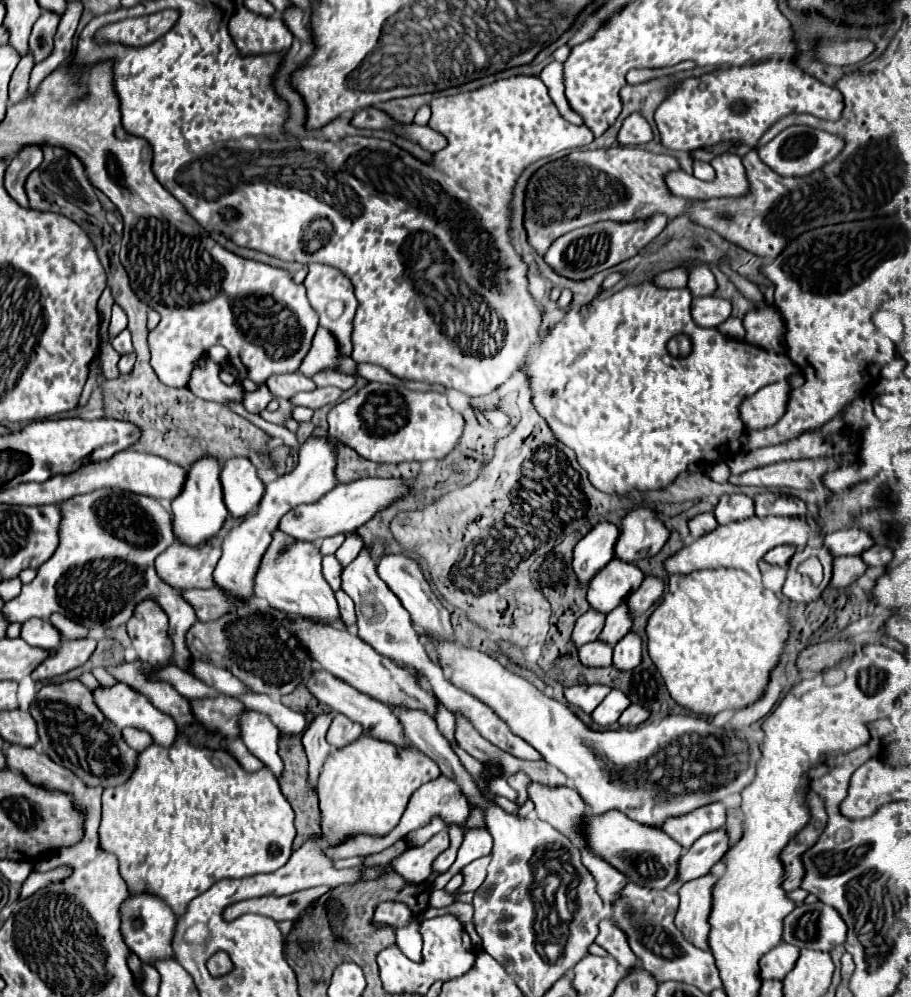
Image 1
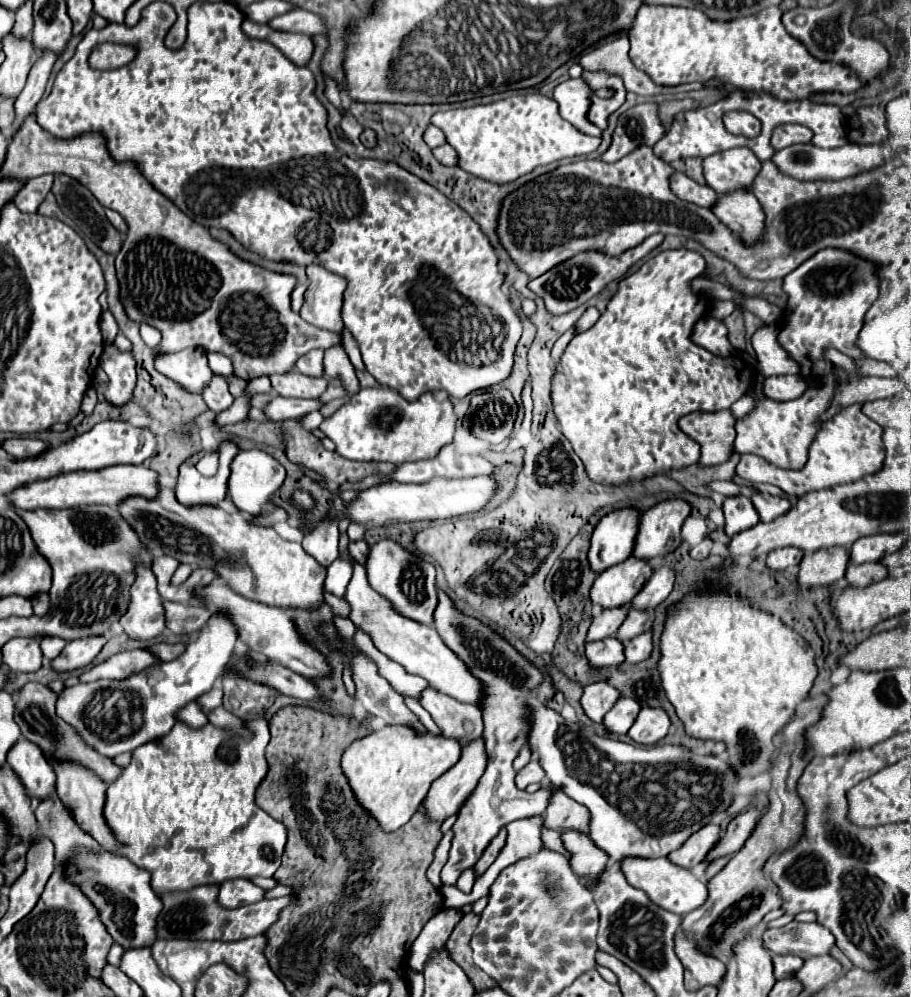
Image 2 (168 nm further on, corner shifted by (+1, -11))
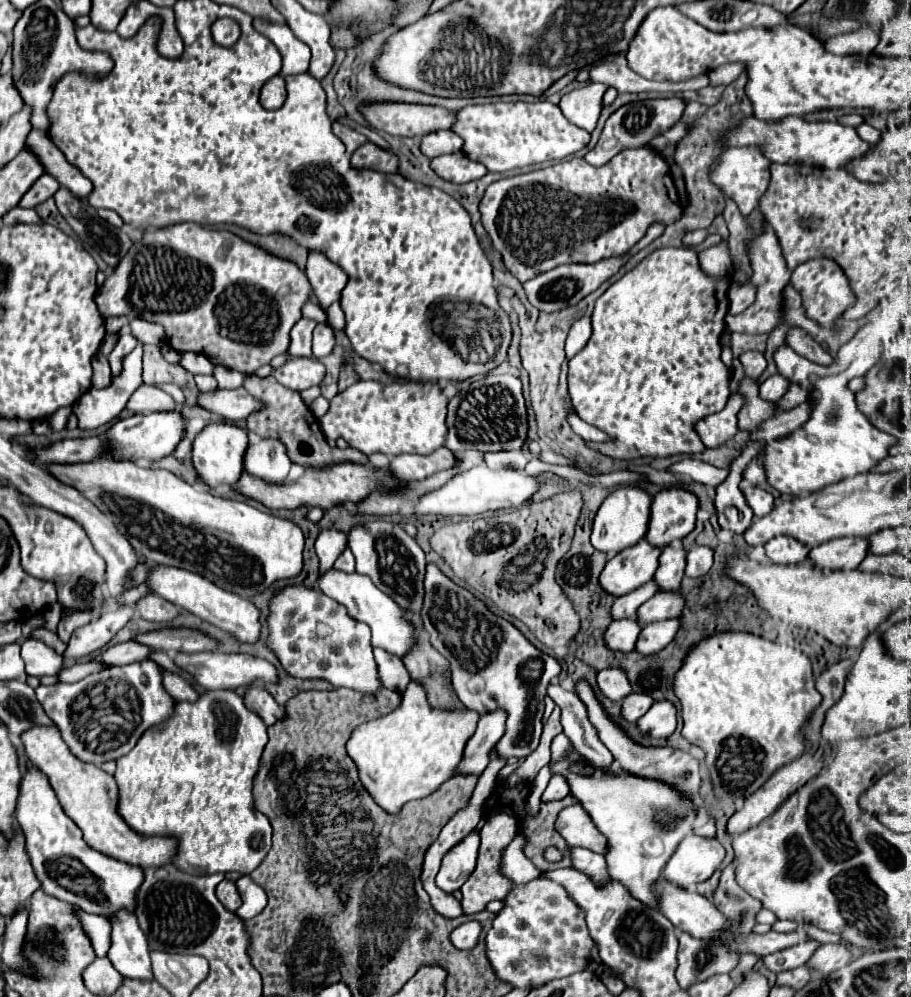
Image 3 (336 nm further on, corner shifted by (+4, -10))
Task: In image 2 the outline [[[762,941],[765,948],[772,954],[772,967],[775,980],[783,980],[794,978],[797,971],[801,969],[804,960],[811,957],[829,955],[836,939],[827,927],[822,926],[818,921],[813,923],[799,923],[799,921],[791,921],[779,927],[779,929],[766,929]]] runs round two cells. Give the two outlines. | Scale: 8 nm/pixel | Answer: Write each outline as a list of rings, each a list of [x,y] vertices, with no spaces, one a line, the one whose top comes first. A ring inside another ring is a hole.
[[[791,921],[779,929],[766,929],[762,941],[771,954],[795,955],[803,960],[829,955],[831,948],[836,944],[831,931],[818,921]]]
[[[772,954],[772,967],[775,980],[794,978],[803,963],[804,960],[795,955]]]

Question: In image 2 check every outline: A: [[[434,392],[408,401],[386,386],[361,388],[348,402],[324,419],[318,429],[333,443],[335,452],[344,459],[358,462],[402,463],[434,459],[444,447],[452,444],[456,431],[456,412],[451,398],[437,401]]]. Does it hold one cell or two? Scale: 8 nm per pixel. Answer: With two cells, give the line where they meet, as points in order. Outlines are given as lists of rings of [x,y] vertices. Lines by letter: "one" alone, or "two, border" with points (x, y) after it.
A: one

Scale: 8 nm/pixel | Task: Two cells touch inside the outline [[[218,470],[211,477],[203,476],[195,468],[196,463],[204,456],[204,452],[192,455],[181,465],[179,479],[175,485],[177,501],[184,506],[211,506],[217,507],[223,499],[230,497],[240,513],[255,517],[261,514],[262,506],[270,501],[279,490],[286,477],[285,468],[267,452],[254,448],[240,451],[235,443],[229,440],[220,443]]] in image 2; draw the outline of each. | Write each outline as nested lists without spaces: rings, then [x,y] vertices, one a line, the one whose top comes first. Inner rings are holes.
[[[229,440],[220,443],[218,470],[211,477],[203,476],[195,468],[196,463],[204,456],[204,452],[192,455],[181,465],[179,479],[175,485],[177,501],[184,506],[217,507],[228,497],[228,480],[231,473],[230,465],[240,450]]]
[[[254,448],[237,452],[230,465],[231,473],[228,480],[228,497],[240,513],[255,517],[261,514],[262,506],[270,501],[279,490],[286,477],[285,468],[267,452]]]

